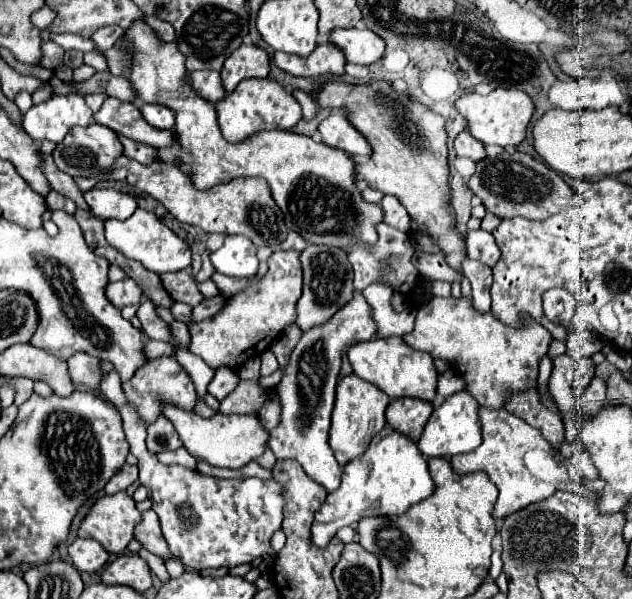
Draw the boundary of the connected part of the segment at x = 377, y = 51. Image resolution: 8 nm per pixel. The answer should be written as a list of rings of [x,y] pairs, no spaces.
[[[335,29],[329,35],[329,43],[337,45],[345,57],[347,63],[361,63],[361,65],[371,65],[383,57],[385,51],[385,41],[369,31],[369,29]]]

